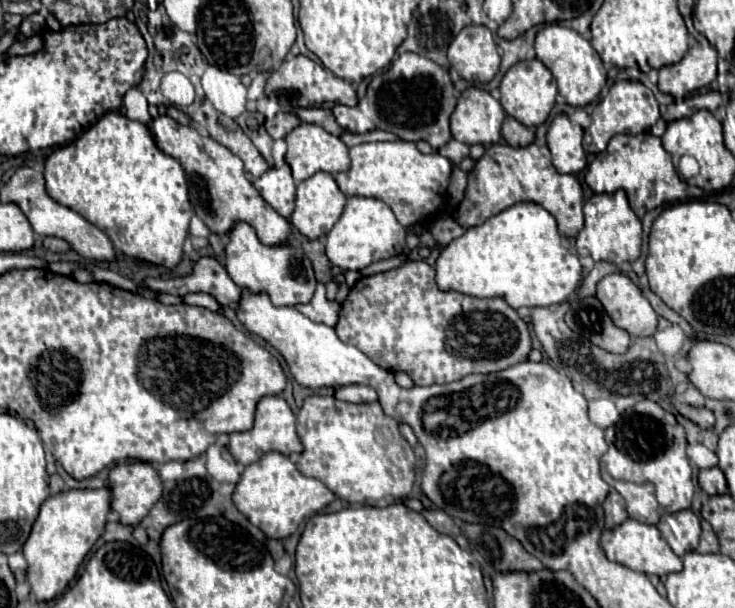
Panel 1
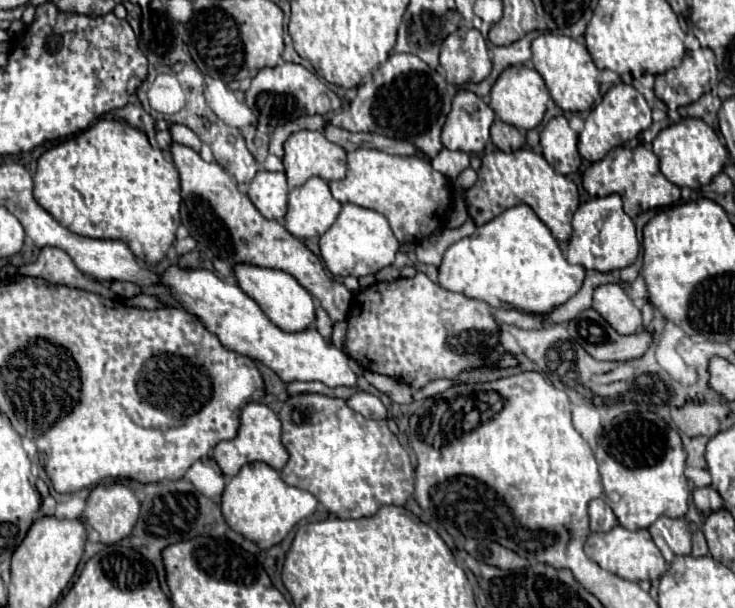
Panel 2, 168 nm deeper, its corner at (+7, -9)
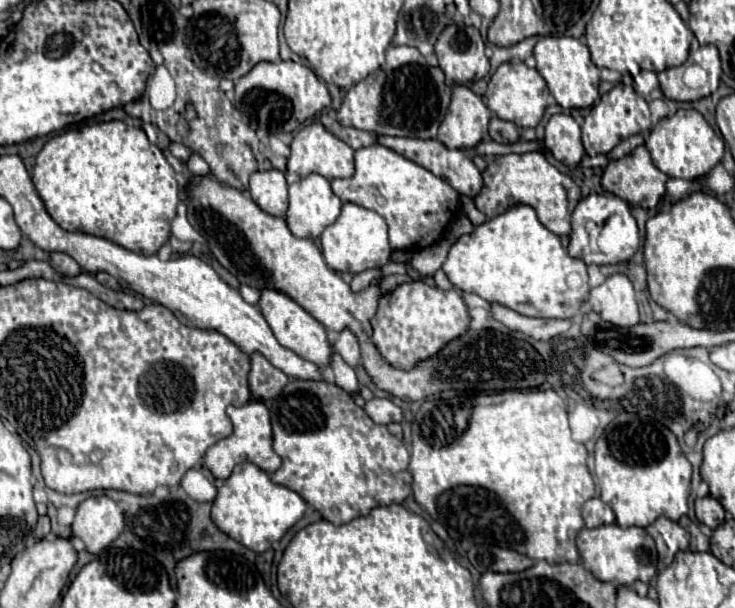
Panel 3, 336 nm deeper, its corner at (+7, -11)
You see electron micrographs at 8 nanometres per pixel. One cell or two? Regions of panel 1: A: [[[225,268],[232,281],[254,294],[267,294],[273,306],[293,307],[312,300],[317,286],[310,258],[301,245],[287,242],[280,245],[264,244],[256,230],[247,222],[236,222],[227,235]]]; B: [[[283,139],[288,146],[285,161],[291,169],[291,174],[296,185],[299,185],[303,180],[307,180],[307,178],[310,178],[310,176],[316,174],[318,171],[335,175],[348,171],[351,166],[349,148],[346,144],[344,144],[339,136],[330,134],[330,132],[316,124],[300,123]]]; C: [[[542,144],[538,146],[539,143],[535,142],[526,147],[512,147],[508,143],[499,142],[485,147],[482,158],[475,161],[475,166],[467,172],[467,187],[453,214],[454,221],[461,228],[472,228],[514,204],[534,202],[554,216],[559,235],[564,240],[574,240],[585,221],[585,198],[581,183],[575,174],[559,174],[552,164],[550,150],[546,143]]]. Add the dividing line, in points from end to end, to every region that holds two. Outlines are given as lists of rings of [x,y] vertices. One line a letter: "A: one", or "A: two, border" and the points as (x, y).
A: one
B: one
C: one

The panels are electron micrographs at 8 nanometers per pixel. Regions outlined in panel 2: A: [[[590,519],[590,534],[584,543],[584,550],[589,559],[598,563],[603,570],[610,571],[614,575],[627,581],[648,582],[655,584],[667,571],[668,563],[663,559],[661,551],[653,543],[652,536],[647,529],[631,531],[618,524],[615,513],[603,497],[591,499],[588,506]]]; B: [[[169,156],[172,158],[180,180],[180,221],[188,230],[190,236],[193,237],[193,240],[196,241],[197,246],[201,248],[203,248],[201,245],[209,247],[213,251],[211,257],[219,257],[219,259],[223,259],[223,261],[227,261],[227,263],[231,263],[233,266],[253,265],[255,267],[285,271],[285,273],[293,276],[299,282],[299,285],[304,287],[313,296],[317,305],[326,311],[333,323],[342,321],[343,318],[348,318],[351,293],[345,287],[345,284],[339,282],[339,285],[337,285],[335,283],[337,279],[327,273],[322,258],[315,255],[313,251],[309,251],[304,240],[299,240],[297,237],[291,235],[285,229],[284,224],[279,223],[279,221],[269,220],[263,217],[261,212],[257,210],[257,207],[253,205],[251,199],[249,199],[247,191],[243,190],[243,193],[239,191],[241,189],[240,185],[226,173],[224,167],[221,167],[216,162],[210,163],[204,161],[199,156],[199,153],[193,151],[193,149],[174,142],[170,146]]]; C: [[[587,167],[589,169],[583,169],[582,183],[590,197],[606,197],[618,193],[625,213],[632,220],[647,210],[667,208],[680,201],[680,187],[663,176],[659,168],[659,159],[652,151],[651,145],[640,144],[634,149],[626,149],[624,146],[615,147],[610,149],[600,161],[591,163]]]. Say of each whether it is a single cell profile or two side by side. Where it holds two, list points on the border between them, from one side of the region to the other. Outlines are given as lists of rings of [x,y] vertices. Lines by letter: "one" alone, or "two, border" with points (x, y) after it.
A: two, border (618, 524), (615, 524), (606, 531), (590, 532)
B: one
C: one

